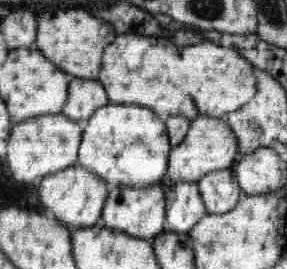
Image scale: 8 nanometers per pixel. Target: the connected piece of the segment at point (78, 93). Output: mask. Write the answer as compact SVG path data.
M72 77L68 85L68 96L64 105L64 114L74 122L83 124L100 107L109 103L103 84L96 79L84 80Z

